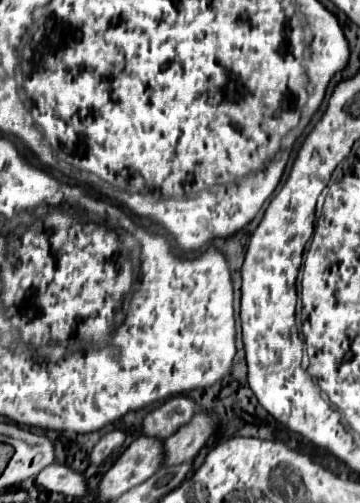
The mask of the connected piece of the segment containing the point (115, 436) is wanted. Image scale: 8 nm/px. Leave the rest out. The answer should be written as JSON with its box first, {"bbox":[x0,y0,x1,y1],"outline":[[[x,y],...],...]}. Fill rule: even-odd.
{"bbox":[91,428,125,466],"outline":[[[115,428],[115,430],[107,432],[107,434],[99,440],[99,444],[93,448],[93,452],[91,452],[91,462],[99,466],[113,450],[121,448],[123,442],[125,442],[125,432],[123,432],[121,428]]]}

